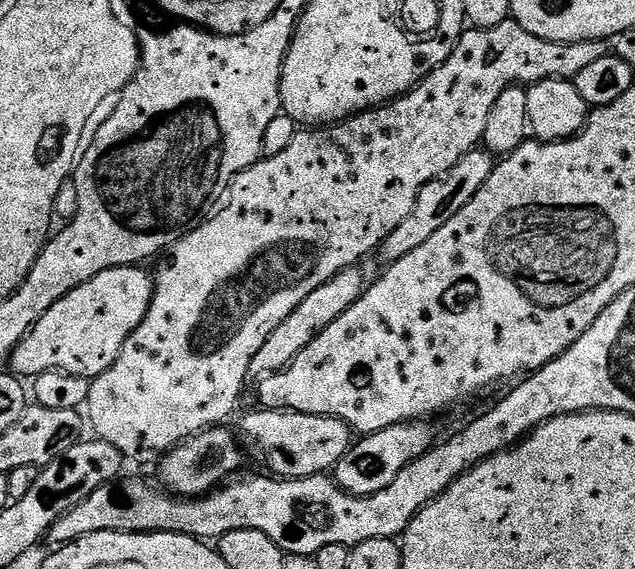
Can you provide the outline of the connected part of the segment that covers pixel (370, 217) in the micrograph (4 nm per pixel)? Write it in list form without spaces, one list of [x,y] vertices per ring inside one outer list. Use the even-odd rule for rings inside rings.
[[[512,18],[504,20],[502,24],[494,28],[470,27],[461,33],[461,41],[455,46],[447,62],[440,64],[426,80],[421,81],[416,88],[406,92],[405,95],[381,105],[380,108],[370,108],[368,112],[351,116],[348,120],[341,121],[340,124],[325,126],[320,130],[299,130],[295,138],[291,138],[291,146],[287,146],[283,154],[264,157],[239,173],[227,193],[227,203],[218,207],[209,219],[204,220],[198,228],[191,230],[191,234],[187,234],[168,249],[167,255],[160,261],[162,262],[161,269],[155,272],[153,302],[143,322],[133,331],[131,338],[127,338],[116,362],[102,376],[98,376],[90,383],[87,420],[92,431],[93,428],[97,431],[94,432],[96,439],[111,442],[111,446],[115,446],[115,450],[119,450],[126,461],[138,460],[141,464],[149,464],[152,460],[160,461],[173,448],[184,444],[197,433],[207,428],[224,425],[225,419],[236,410],[237,403],[241,400],[245,379],[251,376],[253,359],[259,354],[267,338],[271,338],[273,331],[293,313],[295,306],[299,306],[303,298],[307,298],[307,294],[319,290],[319,286],[335,278],[335,274],[339,274],[343,269],[360,265],[361,259],[368,252],[376,253],[381,243],[391,234],[391,230],[395,230],[395,226],[399,226],[399,222],[403,222],[403,218],[411,214],[411,206],[415,206],[419,198],[419,190],[423,190],[423,186],[427,186],[435,178],[451,170],[455,162],[459,162],[459,158],[463,158],[484,141],[487,114],[491,114],[491,106],[495,106],[495,98],[503,94],[506,86],[528,86],[537,84],[541,80],[573,81],[579,74],[579,70],[592,66],[597,59],[610,55],[610,52],[610,45],[603,40],[584,40],[578,44],[556,44],[550,40],[535,38],[535,34],[523,30],[523,26],[519,26]]]

